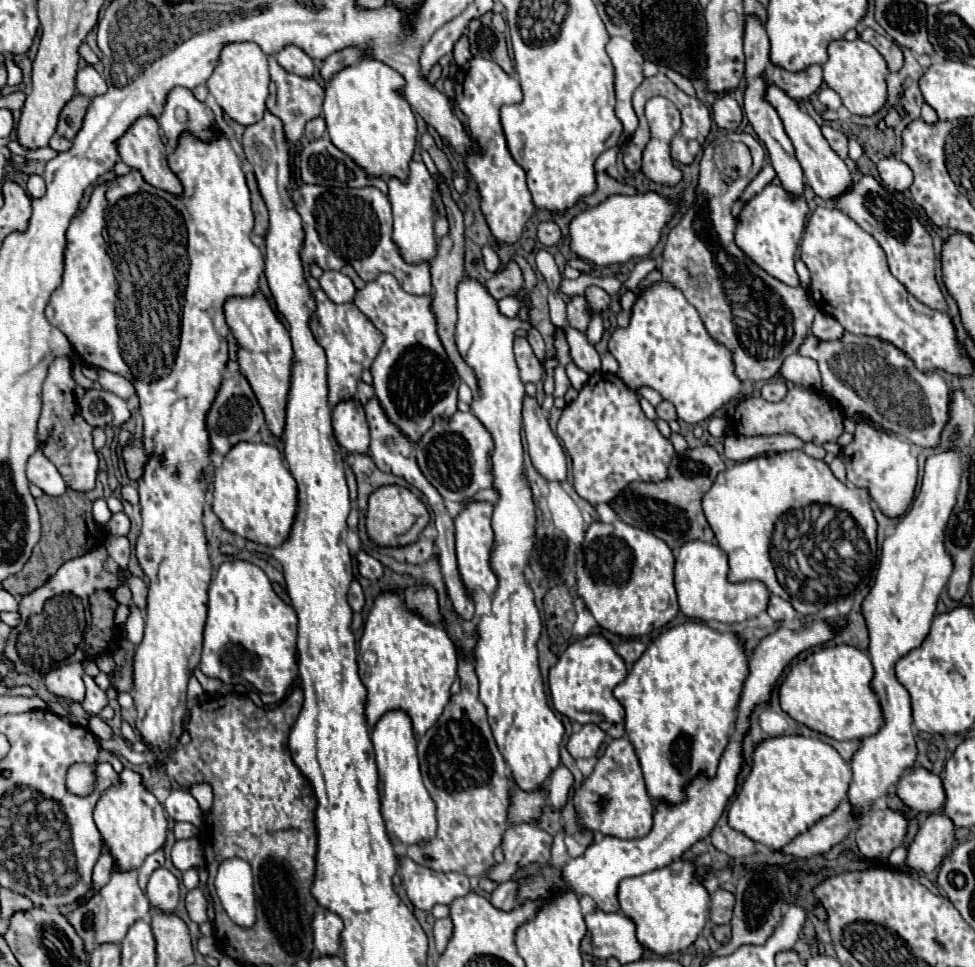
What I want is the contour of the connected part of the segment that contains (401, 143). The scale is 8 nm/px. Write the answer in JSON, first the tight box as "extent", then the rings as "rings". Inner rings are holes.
{"extent":[324,59,416,177],"rings":[[[362,59],[358,65],[344,67],[326,85],[324,119],[332,143],[356,159],[368,175],[408,177],[408,163],[416,145],[416,119],[402,89],[406,81],[390,65],[378,59]]]}

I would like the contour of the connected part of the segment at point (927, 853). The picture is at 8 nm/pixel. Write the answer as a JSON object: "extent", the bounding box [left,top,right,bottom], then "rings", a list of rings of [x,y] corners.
{"extent":[906,813,954,873],"rings":[[[932,813],[920,825],[916,837],[912,839],[906,855],[906,867],[912,871],[932,873],[952,849],[954,827],[948,817],[942,813]]]}

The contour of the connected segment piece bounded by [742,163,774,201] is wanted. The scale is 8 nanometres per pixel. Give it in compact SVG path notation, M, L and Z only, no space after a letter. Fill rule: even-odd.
M766 163L764 167L762 167L762 171L756 175L756 179L744 189L744 193L742 193L742 201L748 201L748 199L752 199L756 193L760 193L768 183L772 183L772 179L774 179L774 175L770 175L770 163Z

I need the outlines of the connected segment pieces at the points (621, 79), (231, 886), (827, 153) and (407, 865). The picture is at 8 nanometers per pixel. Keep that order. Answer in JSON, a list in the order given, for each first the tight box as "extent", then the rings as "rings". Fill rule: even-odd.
[{"extent":[606,37,644,135],"rings":[[[612,37],[606,45],[616,71],[616,117],[622,121],[624,131],[632,135],[638,127],[638,117],[632,107],[632,95],[644,81],[644,57],[624,37]]]},{"extent":[216,859,256,927],"rings":[[[228,859],[218,867],[216,893],[228,917],[242,927],[250,927],[256,919],[254,889],[250,865],[242,859]]]},{"extent":[764,81,852,201],"rings":[[[766,81],[766,93],[764,93],[764,97],[778,111],[778,117],[784,123],[786,135],[794,143],[796,159],[800,161],[800,165],[804,169],[806,183],[814,189],[814,193],[818,197],[822,197],[826,201],[832,199],[832,195],[840,195],[840,191],[844,191],[844,187],[848,187],[848,179],[852,179],[852,177],[850,177],[850,171],[848,171],[846,163],[836,155],[836,151],[832,151],[832,147],[824,139],[824,135],[820,131],[820,125],[806,111],[802,111],[800,105],[792,97],[786,95],[786,91],[782,91],[772,81]]]},{"extent":[400,857,470,911],"rings":[[[400,857],[400,875],[406,895],[420,911],[432,911],[434,905],[450,905],[452,899],[470,891],[470,881],[462,873],[438,873],[416,865],[408,857]]]}]

